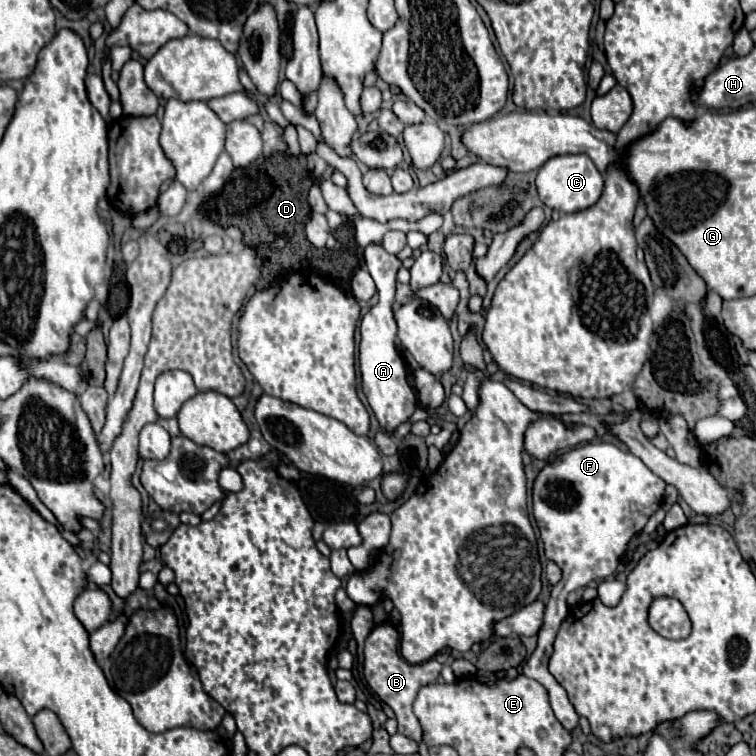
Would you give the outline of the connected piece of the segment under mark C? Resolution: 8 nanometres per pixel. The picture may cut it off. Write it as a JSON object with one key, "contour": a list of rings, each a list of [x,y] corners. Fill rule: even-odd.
{"contour":[[[586,154],[554,156],[538,170],[536,188],[538,188],[540,200],[548,208],[560,210],[564,214],[572,214],[572,212],[578,212],[578,210],[586,210],[586,208],[590,208],[598,202],[602,188],[604,188],[604,178]]]}

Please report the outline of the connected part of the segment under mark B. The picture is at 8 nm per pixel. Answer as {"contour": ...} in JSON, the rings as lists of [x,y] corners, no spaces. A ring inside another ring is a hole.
{"contour":[[[378,624],[365,641],[363,674],[371,691],[376,696],[380,696],[394,710],[396,720],[398,720],[398,732],[402,732],[408,738],[420,742],[422,740],[422,728],[420,728],[418,718],[414,716],[414,698],[416,698],[416,694],[422,686],[432,684],[432,682],[438,680],[442,664],[436,658],[420,662],[420,664],[406,662],[398,652],[398,640],[400,640],[400,634],[394,626]]]}

